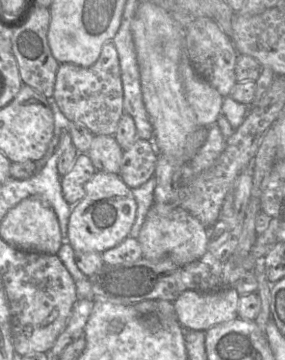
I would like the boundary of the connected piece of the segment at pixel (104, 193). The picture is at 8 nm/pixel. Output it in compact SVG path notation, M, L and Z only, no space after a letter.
M96 171L84 189L84 197L71 205L68 243L75 251L103 253L128 237L136 218L137 204L132 190L117 174Z

